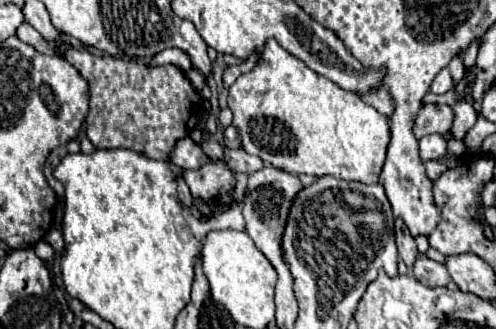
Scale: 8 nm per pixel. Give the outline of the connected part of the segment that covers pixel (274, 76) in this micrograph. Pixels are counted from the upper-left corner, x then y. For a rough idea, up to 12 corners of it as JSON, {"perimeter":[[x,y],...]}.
{"perimeter":[[266,41],[228,89],[242,149],[376,183],[388,119]]}

